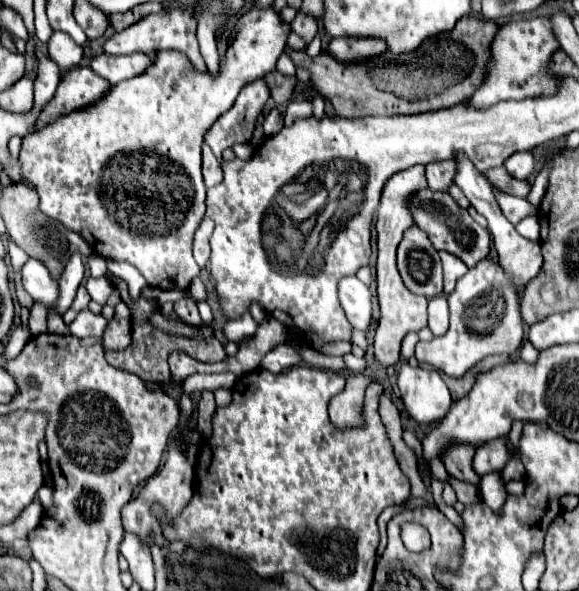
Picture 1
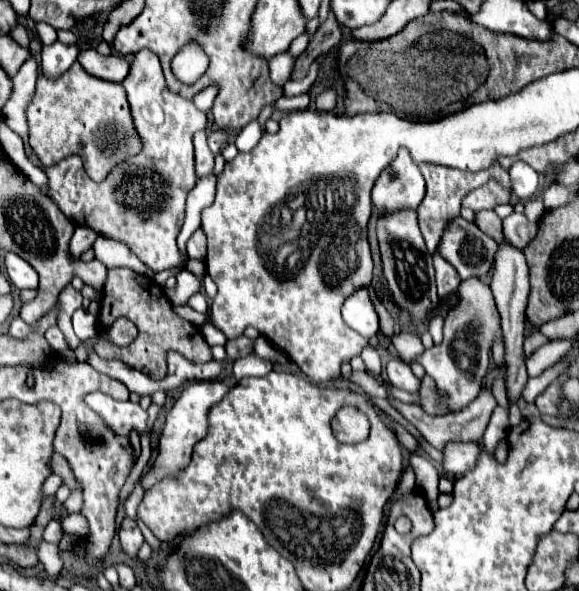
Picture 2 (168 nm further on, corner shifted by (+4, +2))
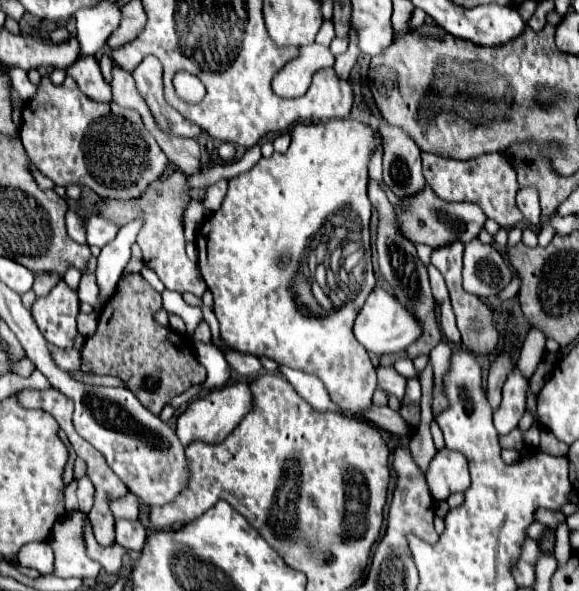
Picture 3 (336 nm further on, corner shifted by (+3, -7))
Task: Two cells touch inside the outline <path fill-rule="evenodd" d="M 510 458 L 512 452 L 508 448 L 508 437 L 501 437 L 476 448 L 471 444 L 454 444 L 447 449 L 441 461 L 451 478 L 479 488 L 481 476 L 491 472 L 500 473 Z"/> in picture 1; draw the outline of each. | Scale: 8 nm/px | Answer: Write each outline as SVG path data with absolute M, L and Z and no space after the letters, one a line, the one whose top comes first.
M508 437L495 438L476 447L472 466L481 477L491 472L500 473L510 458L512 452L508 448Z
M454 444L450 449L447 449L441 461L451 478L479 488L481 477L478 473L475 473L472 466L475 449L471 444Z

